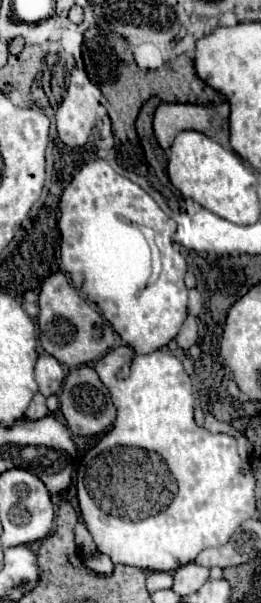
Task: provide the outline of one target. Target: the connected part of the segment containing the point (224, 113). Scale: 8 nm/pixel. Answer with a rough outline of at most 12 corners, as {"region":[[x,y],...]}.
{"region":[[160,103],[154,135],[168,149],[180,131],[228,143],[228,103]]}

